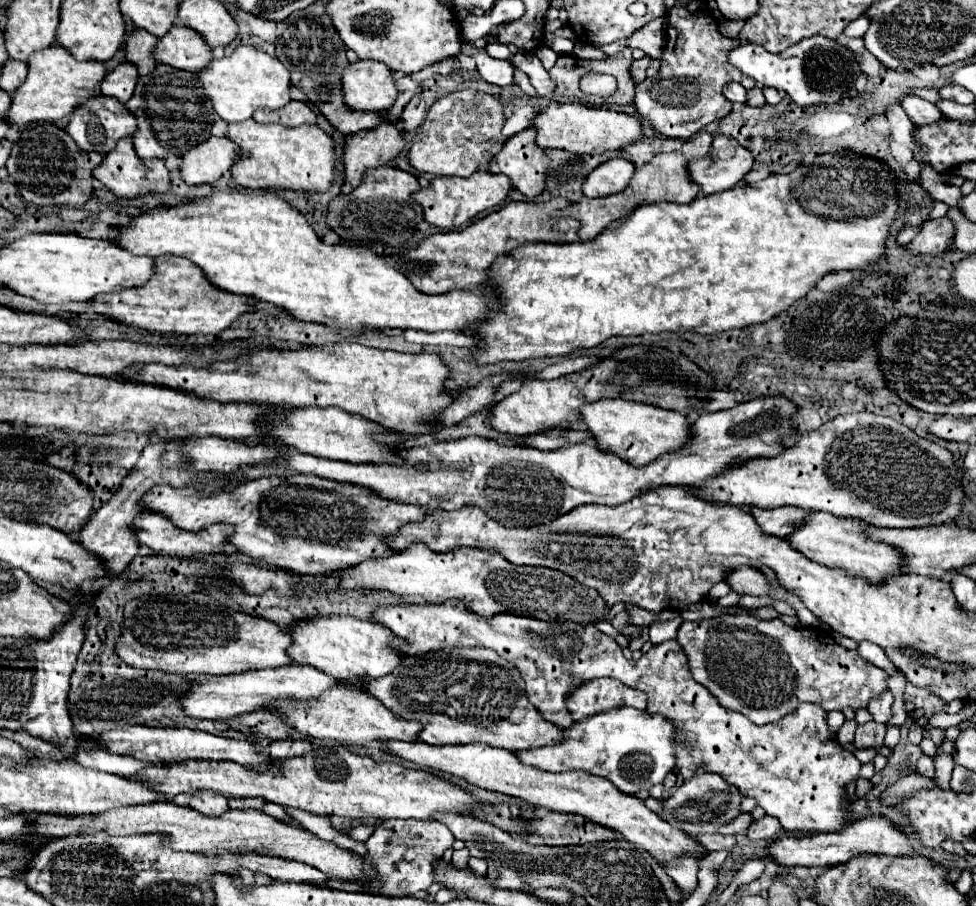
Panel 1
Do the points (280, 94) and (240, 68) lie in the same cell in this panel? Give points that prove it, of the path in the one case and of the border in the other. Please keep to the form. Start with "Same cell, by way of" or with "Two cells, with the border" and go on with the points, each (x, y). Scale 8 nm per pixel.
Same cell, by way of (261, 84)

